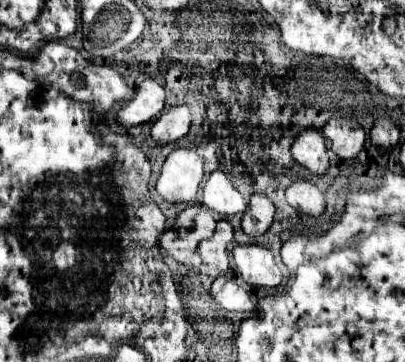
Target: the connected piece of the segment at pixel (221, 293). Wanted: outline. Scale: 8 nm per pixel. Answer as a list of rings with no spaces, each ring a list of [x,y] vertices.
[[[218,277],[211,286],[211,296],[219,302],[219,306],[231,313],[235,312],[236,316],[240,313],[255,313],[257,311],[257,301],[254,294],[249,294],[247,290],[238,286],[235,281],[226,282],[225,277]]]

